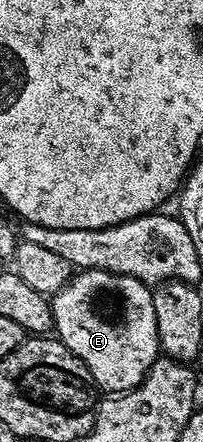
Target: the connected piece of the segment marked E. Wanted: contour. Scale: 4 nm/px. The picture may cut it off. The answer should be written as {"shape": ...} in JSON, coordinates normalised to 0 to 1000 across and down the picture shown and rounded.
{"shape":[[[384,613],[345,638],[261,670],[256,701],[261,747],[281,765],[305,769],[305,778],[360,803],[394,808],[394,817],[414,817],[414,826],[453,844],[468,869],[507,887],[596,889],[690,873],[759,814],[783,810],[759,661],[670,627],[576,622],[547,613]]]}

